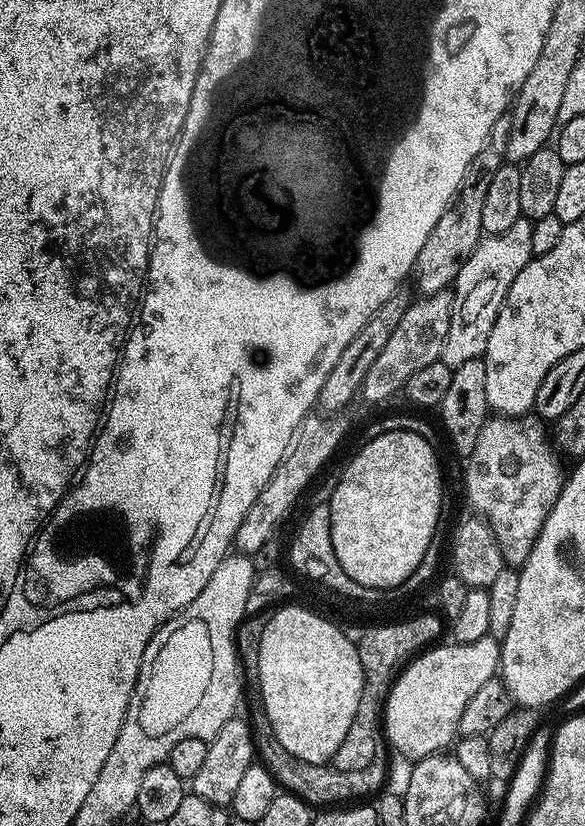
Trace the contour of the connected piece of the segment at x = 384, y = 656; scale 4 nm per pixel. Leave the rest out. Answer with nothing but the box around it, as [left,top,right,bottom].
[236,616,442,806]

